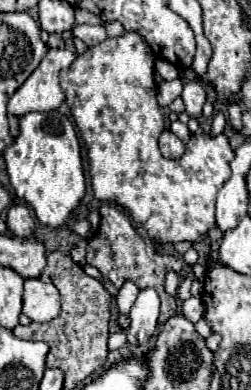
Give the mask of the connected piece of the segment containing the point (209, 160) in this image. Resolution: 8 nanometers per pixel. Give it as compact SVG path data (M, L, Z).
M126 31L120 37L108 37L100 45L90 47L84 55L60 73L60 87L66 93L66 103L72 111L76 127L88 149L88 173L94 189L94 197L100 201L116 201L132 213L132 219L142 223L152 241L176 243L176 241L202 241L210 227L214 227L216 195L224 181L230 177L230 161L234 151L228 145L228 137L208 137L194 133L188 141L188 151L176 161L164 159L158 151L158 137L164 131L164 117L156 101L154 81L154 53L142 35Z

